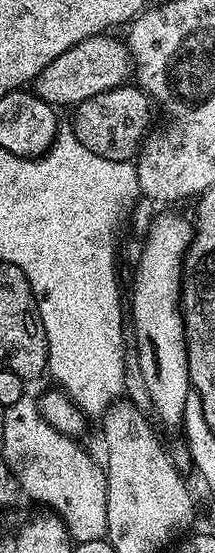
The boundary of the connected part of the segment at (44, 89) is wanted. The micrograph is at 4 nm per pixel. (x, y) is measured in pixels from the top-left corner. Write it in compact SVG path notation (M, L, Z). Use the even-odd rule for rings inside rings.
M109 33L97 34L88 40L80 40L80 44L68 48L68 52L60 52L60 56L56 56L56 60L52 60L52 64L48 64L48 68L41 70L34 79L34 93L49 106L74 108L79 102L100 96L100 92L123 85L132 74L130 47L123 39L121 42L118 38L110 37L114 36Z

